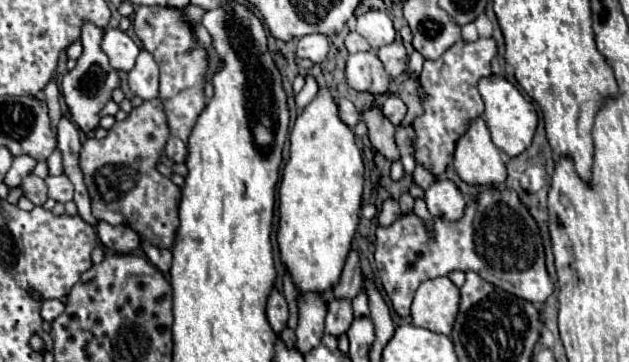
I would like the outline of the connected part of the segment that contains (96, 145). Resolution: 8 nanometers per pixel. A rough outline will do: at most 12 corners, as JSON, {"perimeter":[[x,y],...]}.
{"perimeter":[[150,99],[86,139],[92,215],[170,249],[180,187],[156,171],[168,125]]}

